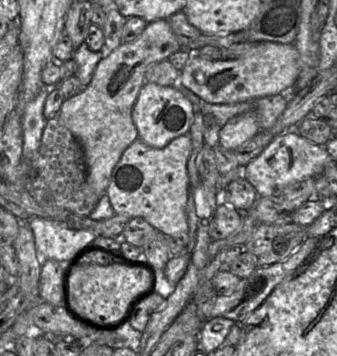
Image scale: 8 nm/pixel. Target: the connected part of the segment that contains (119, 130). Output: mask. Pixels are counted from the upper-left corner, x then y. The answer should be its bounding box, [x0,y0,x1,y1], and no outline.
[60,19,181,197]

